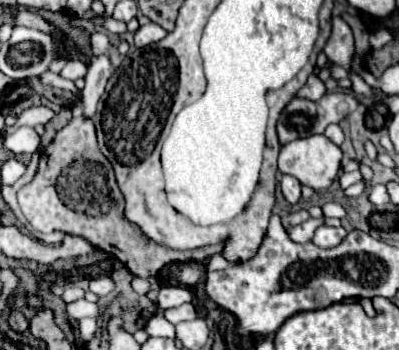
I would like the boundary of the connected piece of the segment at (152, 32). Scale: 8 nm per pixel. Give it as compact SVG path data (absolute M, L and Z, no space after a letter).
M149 22L149 24L141 26L141 28L135 32L135 46L137 46L137 48L145 48L145 46L149 46L149 44L159 42L159 40L165 38L165 36L167 36L167 32L165 32L159 24Z

